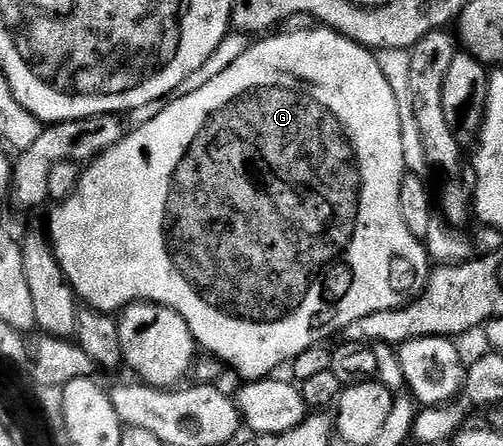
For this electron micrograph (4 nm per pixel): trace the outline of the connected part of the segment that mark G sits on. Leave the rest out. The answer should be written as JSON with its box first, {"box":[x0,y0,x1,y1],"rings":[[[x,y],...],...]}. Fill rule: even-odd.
{"box":[48,27,432,381],"rings":[[[311,27],[282,32],[278,31],[273,35],[266,35],[255,40],[250,48],[244,51],[244,55],[240,55],[240,59],[236,59],[236,63],[232,63],[232,67],[228,67],[228,71],[223,71],[222,74],[216,75],[216,79],[204,83],[204,87],[200,87],[200,91],[175,96],[173,100],[166,103],[171,103],[171,105],[163,104],[161,106],[163,109],[151,121],[144,122],[139,129],[131,128],[122,141],[116,143],[116,147],[104,151],[89,162],[83,168],[82,177],[78,180],[74,194],[55,208],[58,210],[51,215],[50,229],[48,228],[50,243],[54,246],[54,254],[64,271],[66,282],[70,284],[75,297],[83,306],[111,315],[117,314],[127,305],[132,305],[136,301],[148,301],[152,305],[168,307],[179,313],[184,319],[184,323],[188,323],[188,331],[192,331],[195,342],[201,348],[203,345],[210,352],[207,354],[211,358],[221,361],[223,366],[230,368],[231,365],[246,381],[261,381],[271,376],[275,371],[278,371],[274,369],[280,368],[285,361],[286,364],[293,362],[295,357],[308,351],[312,346],[329,342],[328,339],[333,333],[341,334],[348,327],[348,323],[356,323],[356,319],[364,319],[364,315],[372,315],[376,311],[402,308],[415,296],[416,290],[421,291],[426,288],[426,280],[430,278],[432,268],[425,244],[416,235],[412,235],[412,231],[408,231],[408,227],[404,224],[404,215],[400,215],[400,187],[402,181],[408,176],[408,170],[404,163],[404,139],[400,135],[400,107],[396,103],[396,95],[392,95],[392,87],[388,87],[388,79],[384,79],[384,71],[378,65],[377,56],[364,46],[358,45],[346,37],[341,37],[333,29]]]}

